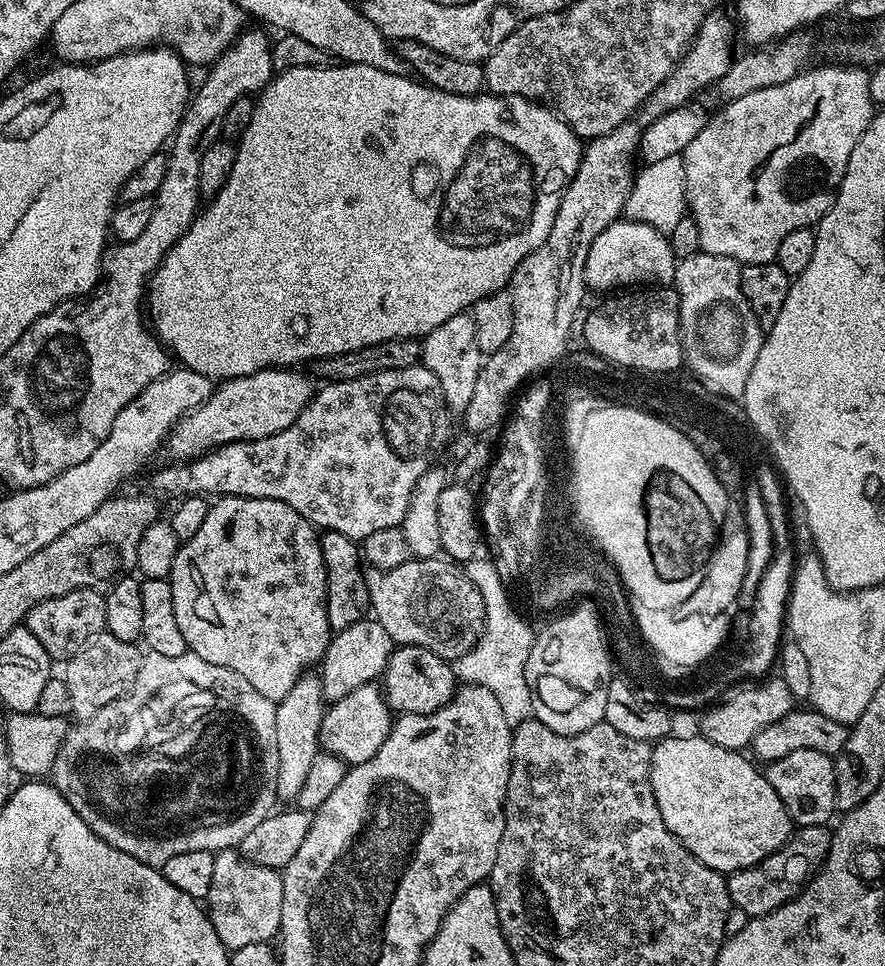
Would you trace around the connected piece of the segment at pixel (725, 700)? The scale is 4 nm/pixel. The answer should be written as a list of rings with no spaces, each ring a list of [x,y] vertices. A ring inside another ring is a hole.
[[[770,679],[741,683],[733,687],[723,698],[704,708],[699,713],[699,735],[714,742],[714,746],[722,746],[726,750],[739,752],[747,749],[755,736],[762,730],[766,730],[766,726],[770,726],[770,722],[778,722],[778,718],[793,712],[798,704],[796,697],[790,694],[790,686],[786,686],[784,680]],[[740,686],[741,688],[738,688]]]

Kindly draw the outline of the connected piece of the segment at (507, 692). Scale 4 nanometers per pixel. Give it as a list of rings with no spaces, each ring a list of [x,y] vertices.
[[[491,559],[474,560],[467,565],[466,571],[474,586],[478,586],[478,590],[484,595],[484,632],[471,650],[451,661],[452,669],[457,681],[486,686],[486,690],[490,690],[490,694],[498,698],[502,714],[506,714],[506,722],[515,726],[523,720],[533,719],[532,695],[526,682],[526,662],[530,658],[534,628],[532,632],[531,626],[516,613],[515,606],[508,601],[508,592],[504,589],[505,577]]]

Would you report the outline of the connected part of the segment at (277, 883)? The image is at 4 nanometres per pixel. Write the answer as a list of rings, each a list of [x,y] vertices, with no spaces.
[[[238,850],[215,853],[206,911],[225,948],[235,950],[242,946],[267,944],[279,933],[283,885],[284,877],[277,869],[258,866]]]

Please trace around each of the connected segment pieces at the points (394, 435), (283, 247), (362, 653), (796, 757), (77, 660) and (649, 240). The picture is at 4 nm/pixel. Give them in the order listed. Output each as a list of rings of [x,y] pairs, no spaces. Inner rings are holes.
[[[417,366],[328,382],[323,387],[313,395],[300,417],[286,430],[278,430],[278,434],[230,442],[194,460],[172,462],[169,468],[158,469],[152,476],[155,491],[169,492],[175,498],[207,494],[212,498],[245,496],[286,502],[317,529],[346,534],[357,542],[363,542],[374,530],[401,527],[414,486],[418,486],[418,478],[433,463],[432,443],[444,436],[446,405],[440,381],[430,370]]]
[[[340,62],[340,63],[337,63],[337,64],[336,64],[336,65],[335,65],[335,66],[325,66],[325,67],[323,67],[323,68],[295,68],[295,69],[294,69],[294,70],[286,70],[286,71],[285,71],[285,72],[282,72],[282,73],[279,73],[279,74],[276,74],[276,75],[273,75],[273,78],[272,78],[272,80],[271,80],[271,82],[269,82],[269,83],[268,83],[268,85],[266,85],[266,86],[265,86],[265,88],[264,88],[264,89],[262,89],[262,91],[261,91],[261,92],[260,92],[260,93],[259,93],[259,96],[260,96],[260,100],[259,100],[259,96],[258,96],[258,99],[257,99],[257,100],[256,100],[256,101],[255,101],[255,106],[256,106],[256,109],[255,109],[255,110],[254,110],[254,118],[250,118],[250,126],[246,126],[246,130],[245,130],[245,131],[244,131],[244,133],[243,133],[243,134],[242,134],[242,135],[240,135],[240,138],[239,138],[239,141],[238,141],[238,143],[237,143],[237,144],[236,144],[236,157],[235,157],[235,158],[234,158],[234,170],[230,170],[230,178],[229,178],[229,179],[228,179],[228,181],[227,181],[227,182],[226,182],[226,186],[222,186],[222,190],[221,190],[221,191],[220,191],[220,193],[219,193],[219,194],[217,194],[217,196],[213,196],[213,197],[211,197],[211,200],[210,200],[210,203],[209,203],[209,204],[212,204],[212,205],[210,205],[210,206],[209,206],[209,208],[208,208],[208,209],[206,209],[206,208],[207,208],[207,207],[205,207],[205,208],[204,208],[204,209],[203,209],[203,211],[201,211],[201,212],[200,212],[200,213],[199,213],[199,215],[197,215],[197,217],[196,217],[196,219],[195,219],[195,220],[193,220],[193,222],[192,222],[192,224],[191,224],[191,225],[190,225],[190,227],[189,227],[189,228],[188,228],[188,229],[187,229],[187,230],[186,230],[186,234],[182,234],[182,238],[178,238],[178,242],[177,242],[177,243],[176,243],[176,244],[175,244],[175,245],[174,245],[174,246],[173,246],[173,247],[172,247],[172,248],[171,248],[171,249],[170,249],[170,251],[169,251],[169,252],[167,252],[167,254],[165,254],[165,256],[164,256],[164,261],[163,261],[163,262],[161,262],[161,264],[159,264],[159,266],[158,266],[158,267],[157,267],[157,268],[156,268],[156,273],[154,273],[154,274],[153,274],[153,276],[152,276],[152,278],[151,278],[151,280],[149,280],[149,282],[148,282],[148,286],[147,286],[147,289],[146,289],[146,312],[147,312],[147,315],[148,315],[148,316],[149,316],[149,317],[150,317],[150,324],[151,324],[151,327],[152,327],[152,328],[153,328],[153,329],[154,329],[154,331],[155,331],[155,334],[156,334],[156,339],[157,339],[157,340],[159,340],[159,341],[160,341],[160,343],[161,343],[161,344],[163,344],[163,345],[165,345],[165,346],[167,346],[167,347],[168,347],[168,348],[169,348],[169,349],[170,349],[170,352],[171,352],[171,355],[172,355],[172,356],[173,356],[173,357],[175,357],[175,359],[176,359],[176,356],[177,356],[177,358],[178,358],[178,359],[180,359],[180,361],[179,361],[179,363],[180,363],[180,364],[181,364],[181,365],[183,365],[183,367],[185,367],[185,368],[189,368],[189,369],[190,369],[190,370],[194,370],[194,371],[197,371],[197,372],[198,372],[198,374],[202,374],[202,375],[203,375],[203,376],[206,376],[206,377],[209,377],[209,378],[215,378],[215,379],[216,379],[216,380],[217,380],[217,381],[220,381],[220,382],[223,382],[223,381],[225,381],[225,380],[232,380],[232,379],[234,379],[234,378],[235,378],[235,377],[236,377],[236,376],[245,376],[245,375],[246,375],[246,374],[254,374],[254,373],[255,373],[255,372],[261,372],[261,371],[262,371],[262,369],[264,369],[264,368],[278,368],[278,367],[281,367],[281,366],[300,366],[300,363],[302,363],[302,362],[303,362],[303,360],[309,360],[309,362],[315,362],[315,361],[318,361],[318,360],[322,360],[322,359],[324,359],[324,357],[326,357],[326,356],[336,356],[336,355],[337,355],[337,354],[338,354],[338,353],[340,353],[340,352],[353,352],[353,351],[354,351],[354,350],[358,350],[358,349],[359,349],[359,348],[369,348],[369,347],[370,347],[370,346],[374,346],[374,345],[375,345],[375,344],[377,344],[377,343],[378,343],[378,342],[386,342],[386,341],[387,341],[387,340],[401,340],[401,339],[402,339],[402,338],[423,338],[423,337],[426,337],[426,336],[427,336],[427,335],[428,335],[428,334],[430,334],[430,332],[431,332],[431,331],[432,331],[432,330],[437,330],[437,328],[438,328],[438,326],[440,326],[440,325],[441,325],[441,324],[442,324],[442,323],[444,323],[444,322],[447,322],[447,321],[449,321],[449,320],[450,320],[450,318],[452,318],[452,317],[453,317],[453,316],[455,316],[455,315],[458,315],[458,314],[460,314],[460,313],[467,313],[467,312],[468,312],[468,311],[469,311],[469,309],[471,309],[471,307],[472,307],[472,305],[473,305],[473,304],[477,304],[477,303],[478,303],[478,302],[479,302],[479,300],[481,300],[481,299],[482,299],[482,298],[486,298],[486,297],[487,297],[487,296],[489,296],[489,295],[490,295],[490,294],[494,294],[494,293],[495,293],[495,292],[498,292],[498,291],[501,291],[501,290],[504,290],[504,289],[507,289],[507,288],[508,288],[508,287],[509,287],[509,284],[510,284],[510,281],[511,281],[511,279],[512,279],[512,275],[514,275],[514,274],[515,274],[515,273],[516,273],[516,267],[517,267],[517,266],[519,266],[519,264],[520,264],[520,263],[521,263],[521,262],[522,262],[522,261],[523,261],[523,260],[525,260],[525,258],[527,258],[527,256],[528,256],[528,255],[529,255],[529,254],[531,254],[531,252],[533,252],[533,251],[534,251],[534,250],[538,250],[538,246],[542,246],[542,242],[546,242],[546,238],[547,238],[547,237],[548,237],[548,235],[549,235],[549,234],[550,234],[550,226],[554,226],[554,218],[555,218],[555,217],[556,217],[556,215],[557,215],[557,214],[558,214],[558,206],[559,206],[559,205],[560,205],[560,199],[561,199],[561,198],[563,198],[563,197],[564,197],[564,189],[565,189],[565,188],[567,188],[567,186],[568,186],[568,183],[570,183],[570,181],[571,181],[571,180],[573,180],[573,178],[574,178],[574,177],[575,177],[575,176],[576,176],[576,171],[577,171],[577,170],[578,170],[578,169],[580,169],[580,157],[581,157],[581,155],[582,155],[582,140],[581,140],[581,137],[579,137],[579,136],[577,136],[577,135],[576,135],[576,131],[574,131],[574,129],[572,129],[572,127],[571,127],[571,126],[569,126],[569,125],[568,125],[568,123],[566,123],[566,121],[564,121],[564,119],[563,119],[563,118],[562,118],[562,117],[561,117],[561,116],[560,116],[560,114],[559,114],[559,112],[557,112],[557,111],[555,111],[555,110],[553,110],[553,109],[551,109],[551,108],[549,108],[549,107],[547,107],[547,106],[545,106],[545,105],[543,105],[543,104],[541,104],[541,103],[539,103],[539,102],[537,102],[537,101],[534,101],[534,100],[528,100],[528,99],[527,99],[527,98],[525,98],[525,97],[524,97],[524,96],[505,96],[505,97],[503,97],[503,96],[498,96],[498,95],[495,95],[495,94],[475,94],[475,95],[473,95],[473,96],[462,96],[462,95],[458,95],[458,94],[454,94],[454,93],[453,93],[453,92],[443,92],[443,91],[442,91],[442,90],[438,90],[438,89],[437,89],[437,88],[432,88],[432,87],[431,87],[431,86],[430,86],[430,85],[428,85],[428,84],[426,84],[426,83],[423,83],[423,82],[421,82],[421,81],[420,81],[420,80],[419,80],[419,79],[416,79],[416,78],[411,78],[411,79],[412,79],[412,80],[407,80],[407,78],[406,78],[406,77],[404,77],[404,74],[397,74],[397,73],[394,73],[394,72],[387,72],[387,71],[386,71],[386,70],[378,70],[378,69],[377,69],[377,68],[375,68],[375,67],[374,67],[374,66],[366,66],[366,65],[365,65],[365,64],[346,64],[346,63],[343,63],[343,62]],[[484,132],[488,132],[488,134],[492,134],[492,148],[488,148],[488,146],[484,146],[484,148],[480,148],[480,150],[478,150],[478,152],[476,152],[476,154],[474,154],[474,156],[472,156],[472,158],[470,158],[470,162],[468,162],[468,168],[466,168],[466,170],[464,170],[464,172],[462,172],[462,176],[460,176],[460,182],[458,182],[458,184],[454,184],[454,188],[452,188],[452,194],[450,194],[450,198],[444,198],[444,200],[448,200],[448,208],[452,208],[452,214],[454,214],[454,216],[456,216],[456,214],[458,214],[458,212],[460,212],[460,214],[464,214],[464,236],[463,236],[463,237],[462,237],[462,238],[461,238],[461,239],[460,239],[460,240],[459,240],[459,241],[456,241],[456,242],[454,242],[454,243],[451,243],[451,244],[444,244],[444,242],[442,242],[442,256],[440,256],[440,254],[438,254],[438,256],[436,256],[436,258],[424,258],[424,260],[420,260],[420,258],[418,258],[418,244],[416,244],[416,246],[406,246],[406,242],[404,242],[404,240],[398,240],[398,238],[400,238],[400,236],[398,236],[398,232],[400,232],[400,230],[392,230],[392,228],[394,228],[394,218],[392,218],[392,210],[388,210],[388,182],[392,182],[392,180],[388,180],[388,176],[390,176],[390,164],[428,164],[428,200],[438,200],[438,190],[440,190],[440,188],[442,188],[442,186],[444,186],[444,184],[446,184],[446,182],[448,182],[448,178],[450,178],[450,176],[452,176],[452,174],[454,174],[454,170],[456,170],[456,168],[458,168],[458,164],[460,164],[460,160],[462,160],[462,152],[464,152],[464,150],[466,150],[466,146],[468,146],[468,144],[470,144],[470,138],[474,138],[474,136],[478,136],[478,134],[484,134]]]
[[[375,618],[359,620],[354,622],[354,626],[346,626],[346,630],[335,633],[318,668],[325,701],[334,702],[338,698],[346,698],[346,694],[358,690],[358,686],[379,681],[393,651],[394,642],[390,634],[386,634],[386,630]]]
[[[813,748],[794,750],[794,754],[786,754],[786,758],[775,760],[766,768],[770,786],[774,786],[774,794],[782,798],[782,806],[786,806],[793,825],[800,828],[815,824],[827,825],[828,819],[838,812],[836,773],[835,759]]]
[[[105,630],[90,638],[78,654],[71,656],[63,665],[62,678],[66,682],[66,690],[70,690],[72,712],[80,718],[87,718],[110,706],[110,702],[119,696],[126,695],[135,684],[142,663],[138,649],[136,644],[122,642],[122,638],[114,638],[114,634]]]
[[[621,218],[594,238],[590,254],[586,254],[584,283],[591,291],[593,288],[596,292],[604,292],[600,294],[624,290],[629,286],[668,286],[676,279],[677,263],[665,233],[649,224]]]

